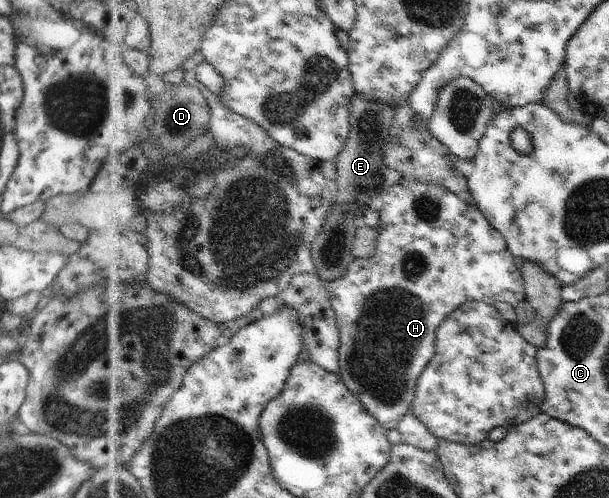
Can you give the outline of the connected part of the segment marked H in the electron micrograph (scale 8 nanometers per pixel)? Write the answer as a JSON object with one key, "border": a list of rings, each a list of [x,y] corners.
{"border":[[[403,177],[400,182],[394,184],[383,195],[379,208],[382,214],[382,225],[379,227],[381,236],[376,255],[371,258],[357,257],[349,267],[347,274],[331,282],[328,281],[327,288],[341,329],[341,374],[347,381],[352,393],[355,393],[388,429],[394,429],[412,411],[419,387],[419,379],[436,357],[439,341],[438,333],[439,329],[443,327],[443,323],[459,307],[471,301],[486,302],[495,306],[506,302],[516,308],[517,305],[526,300],[526,279],[516,267],[516,255],[511,250],[508,238],[499,229],[496,229],[496,226],[488,219],[487,214],[478,205],[469,204],[460,194],[443,185],[427,184]]]}

